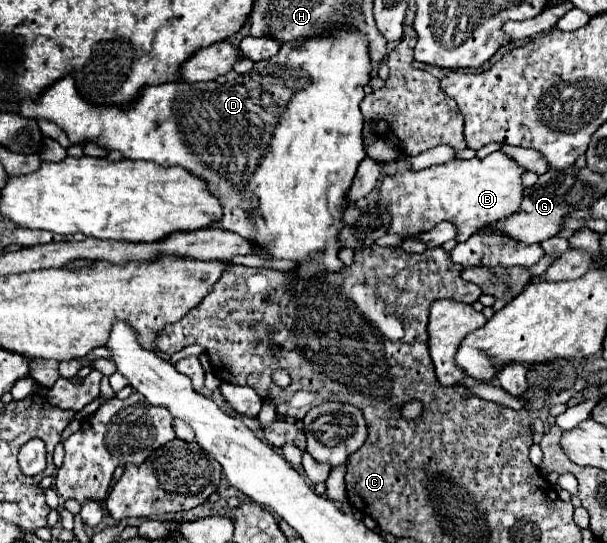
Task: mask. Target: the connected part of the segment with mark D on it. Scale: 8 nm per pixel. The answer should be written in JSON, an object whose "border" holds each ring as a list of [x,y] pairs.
{"border":[[[339,34],[339,38],[327,40],[327,38],[311,38],[311,42],[291,42],[291,44],[283,44],[279,54],[267,60],[261,60],[255,64],[253,70],[239,74],[235,80],[227,80],[223,86],[215,80],[211,82],[167,82],[167,84],[159,84],[159,86],[145,86],[139,96],[135,100],[131,100],[125,106],[95,106],[91,102],[87,102],[73,78],[67,74],[61,80],[53,82],[47,90],[43,90],[39,94],[37,100],[31,98],[23,98],[19,100],[19,112],[27,118],[37,118],[37,120],[49,120],[53,124],[57,124],[59,128],[63,128],[63,132],[67,134],[71,144],[97,144],[109,152],[121,152],[123,158],[127,160],[149,160],[155,162],[163,168],[169,166],[181,166],[185,170],[189,170],[191,174],[195,174],[197,178],[203,178],[203,182],[209,186],[209,192],[221,202],[223,206],[223,216],[213,224],[217,228],[235,232],[239,236],[243,236],[245,240],[253,242],[255,252],[263,254],[265,258],[285,258],[285,260],[295,260],[297,268],[295,274],[301,280],[307,280],[315,274],[321,272],[339,272],[345,268],[345,264],[339,260],[339,250],[341,250],[341,240],[339,240],[339,232],[343,230],[343,210],[347,208],[347,192],[353,184],[359,160],[365,158],[365,148],[363,148],[363,138],[361,138],[361,130],[363,130],[363,116],[359,110],[359,104],[365,96],[363,86],[369,82],[369,74],[371,74],[371,60],[367,54],[367,40],[361,34]]]}

